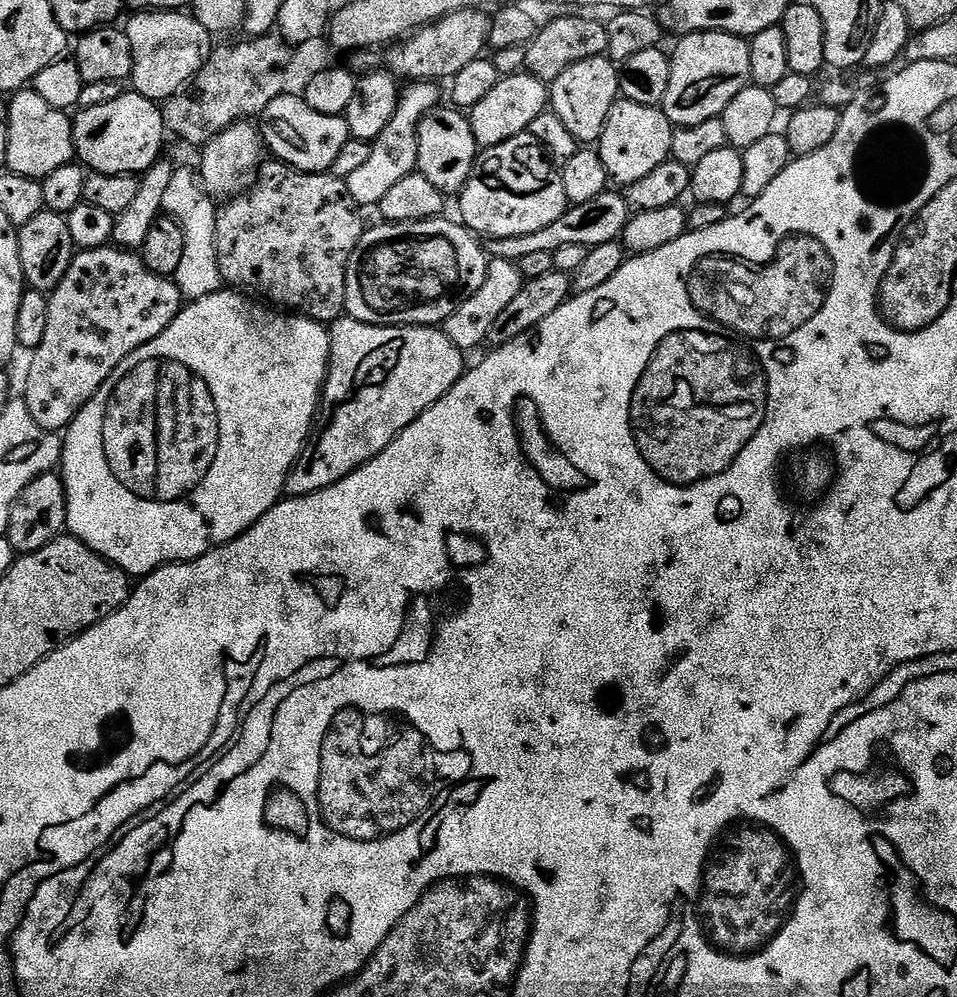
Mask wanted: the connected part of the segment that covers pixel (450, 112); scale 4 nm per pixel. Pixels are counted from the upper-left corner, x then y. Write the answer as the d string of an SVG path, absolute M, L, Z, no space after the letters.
M437 106L426 113L418 130L418 172L430 178L433 186L445 194L458 194L466 186L476 167L478 145L468 116L455 106Z

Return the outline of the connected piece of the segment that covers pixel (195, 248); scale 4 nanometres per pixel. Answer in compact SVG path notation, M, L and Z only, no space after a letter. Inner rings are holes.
M177 167L166 194L162 199L163 215L172 217L182 226L182 238L186 243L182 249L182 263L175 274L175 282L185 301L201 300L225 287L222 270L218 270L218 246L216 245L216 214L218 204L209 196L199 175L188 168Z

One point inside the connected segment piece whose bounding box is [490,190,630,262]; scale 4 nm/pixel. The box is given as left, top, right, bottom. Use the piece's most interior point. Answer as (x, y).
(592, 224)

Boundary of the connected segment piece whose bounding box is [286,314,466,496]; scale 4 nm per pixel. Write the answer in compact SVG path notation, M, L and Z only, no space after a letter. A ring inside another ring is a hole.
M347 314L330 325L332 355L328 378L318 409L314 431L308 437L302 454L296 459L292 473L288 475L288 496L309 496L318 490L334 486L366 462L373 460L406 426L410 426L434 402L438 402L460 381L466 371L465 353L461 352L443 330L436 326L385 326L367 324Z

